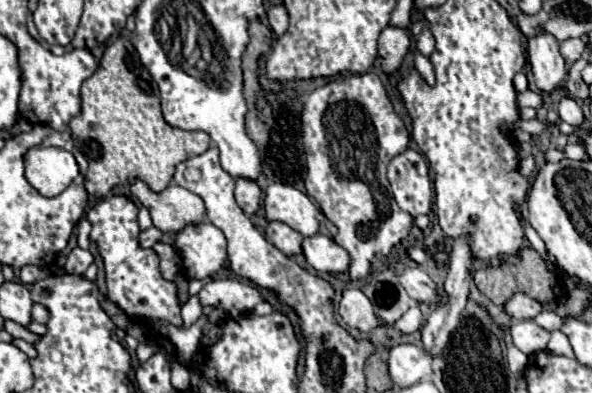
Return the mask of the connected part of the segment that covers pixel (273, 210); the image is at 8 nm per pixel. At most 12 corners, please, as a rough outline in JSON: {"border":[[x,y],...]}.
{"border":[[291,185],[267,187],[269,221],[303,237],[319,231],[319,209]]}

